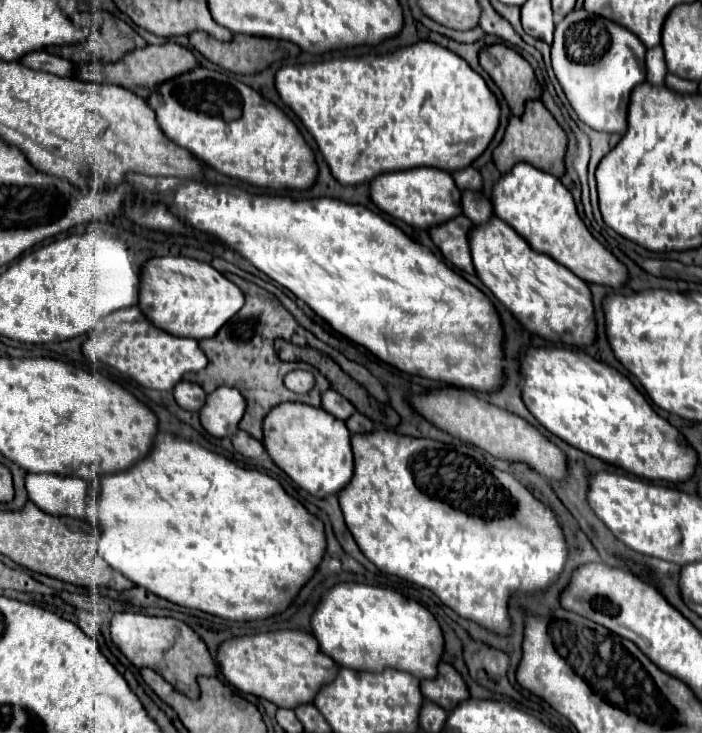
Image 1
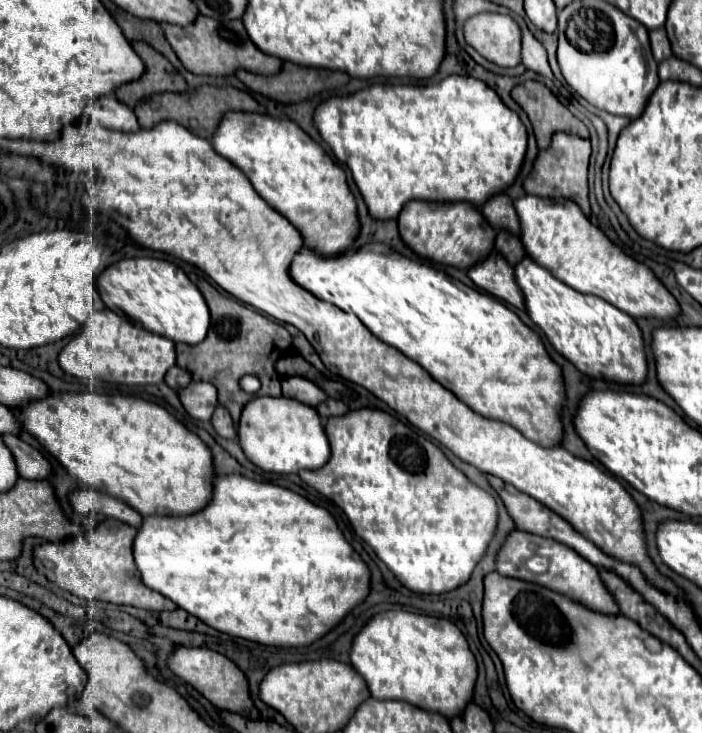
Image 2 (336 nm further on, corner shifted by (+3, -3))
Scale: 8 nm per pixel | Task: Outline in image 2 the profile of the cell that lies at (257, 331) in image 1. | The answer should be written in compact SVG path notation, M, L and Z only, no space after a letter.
M207 283L203 297L211 311L209 333L199 345L185 345L185 353L183 349L177 349L177 365L181 369L187 369L193 381L211 381L219 391L219 403L229 409L233 423L237 425L245 403L249 403L251 399L251 395L247 395L239 387L239 379L243 375L253 373L261 379L261 395L281 395L281 385L275 373L275 363L279 359L277 339L291 339L291 335L283 325L263 317L253 309L247 309L247 305L235 301L233 297L227 297L211 283Z

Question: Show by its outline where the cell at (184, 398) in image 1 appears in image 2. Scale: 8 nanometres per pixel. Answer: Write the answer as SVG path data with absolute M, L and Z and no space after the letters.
M171 367L167 371L167 375L165 375L165 383L173 391L181 391L181 389L185 389L191 383L191 375L185 369L181 369L181 367Z

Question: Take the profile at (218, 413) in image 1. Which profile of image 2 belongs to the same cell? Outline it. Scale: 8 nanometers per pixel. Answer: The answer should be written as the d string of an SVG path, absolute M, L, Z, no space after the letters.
M205 381L189 383L189 387L179 391L179 399L181 399L185 411L197 421L211 421L217 405L219 405L217 387L211 383L205 383Z

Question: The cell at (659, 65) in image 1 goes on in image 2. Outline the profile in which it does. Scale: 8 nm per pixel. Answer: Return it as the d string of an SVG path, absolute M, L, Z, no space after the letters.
M653 29L653 31L649 31L649 37L651 37L651 49L653 49L655 61L661 63L663 59L669 59L671 57L671 45L669 45L665 29Z

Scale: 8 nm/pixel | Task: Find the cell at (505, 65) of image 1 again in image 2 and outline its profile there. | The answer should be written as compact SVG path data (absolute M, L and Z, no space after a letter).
M523 81L513 87L511 97L527 113L539 149L549 147L549 135L553 131L589 137L587 127L579 119L575 119L543 83Z

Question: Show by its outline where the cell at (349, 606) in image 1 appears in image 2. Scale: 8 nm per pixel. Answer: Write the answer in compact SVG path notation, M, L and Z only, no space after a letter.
M409 611L377 613L353 637L349 657L375 699L405 699L449 717L457 715L473 697L475 657L463 633L445 617Z

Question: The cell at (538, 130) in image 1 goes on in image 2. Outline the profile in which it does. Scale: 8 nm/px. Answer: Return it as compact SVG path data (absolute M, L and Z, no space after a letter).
M553 133L551 145L545 151L539 151L535 171L523 181L523 189L529 195L547 195L547 197L567 197L575 201L585 215L589 209L589 187L587 187L587 167L589 167L591 143L589 139L581 139L571 133Z

